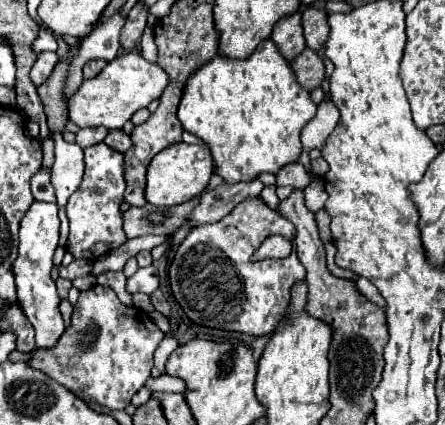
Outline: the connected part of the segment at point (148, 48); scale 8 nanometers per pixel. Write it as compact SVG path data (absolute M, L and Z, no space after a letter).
M146 27L146 29L144 29L144 37L142 37L142 45L140 45L140 47L142 47L142 49L140 49L140 53L142 53L146 59L156 61L158 51L156 51L156 43L154 43L152 29L150 29L150 27Z

